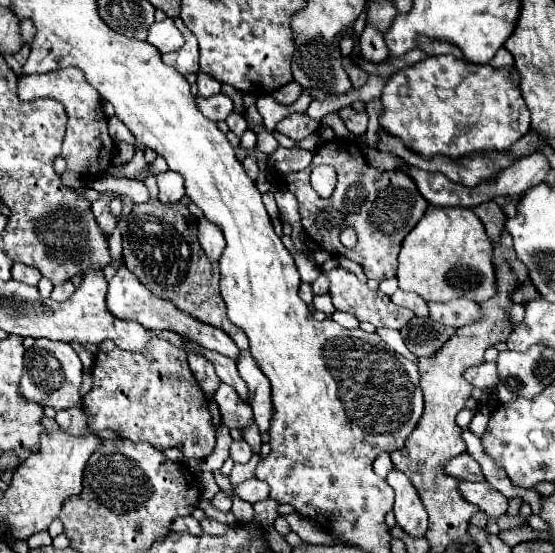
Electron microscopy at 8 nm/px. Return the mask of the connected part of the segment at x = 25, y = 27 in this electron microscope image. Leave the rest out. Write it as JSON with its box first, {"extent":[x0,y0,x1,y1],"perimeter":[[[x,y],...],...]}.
{"extent":[19,19,35,45],"perimeter":[[[19,19],[19,35],[25,45],[31,45],[33,37],[35,37],[35,25],[29,19],[25,19],[25,21]]]}

